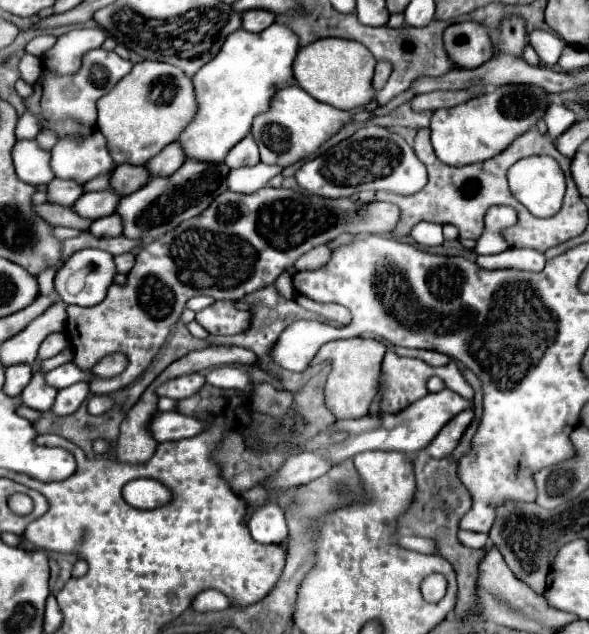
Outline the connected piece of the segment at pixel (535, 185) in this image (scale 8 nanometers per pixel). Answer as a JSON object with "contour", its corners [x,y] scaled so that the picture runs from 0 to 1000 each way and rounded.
{"contour":[[[898,246],[874,256],[864,265],[864,297],[868,306],[905,338],[915,344],[939,341],[956,319],[959,309],[959,278],[949,259],[935,246]]]}

